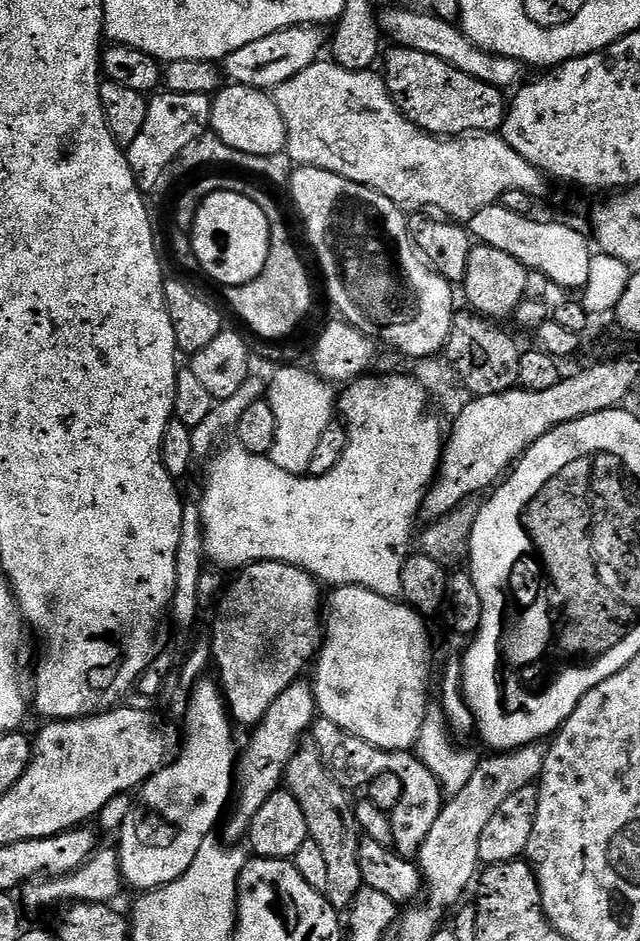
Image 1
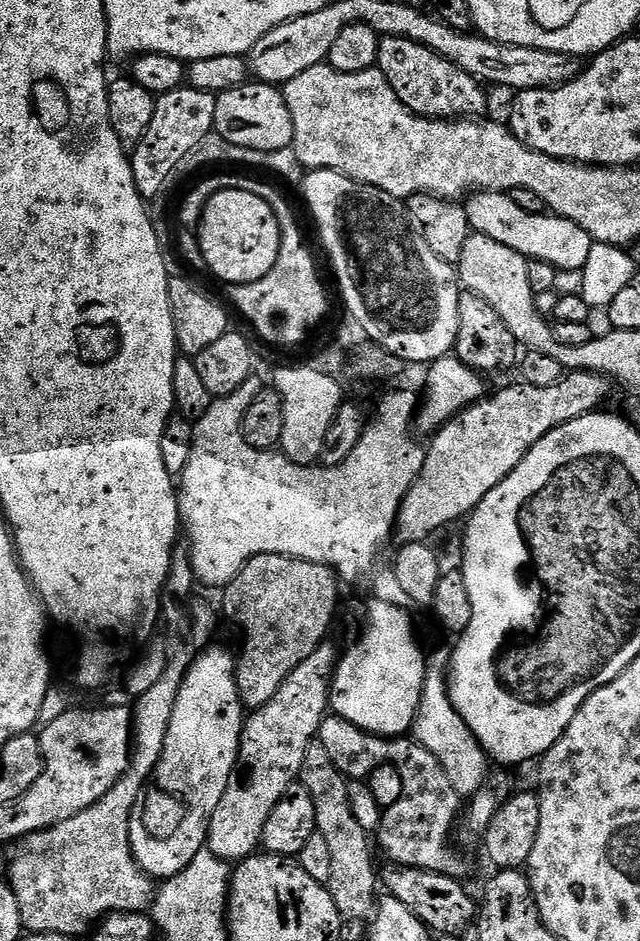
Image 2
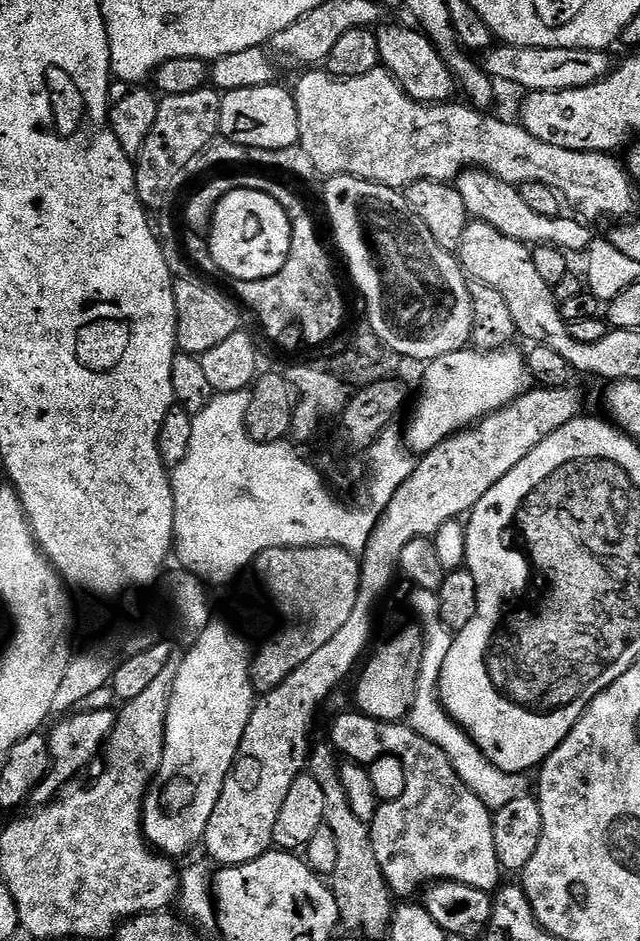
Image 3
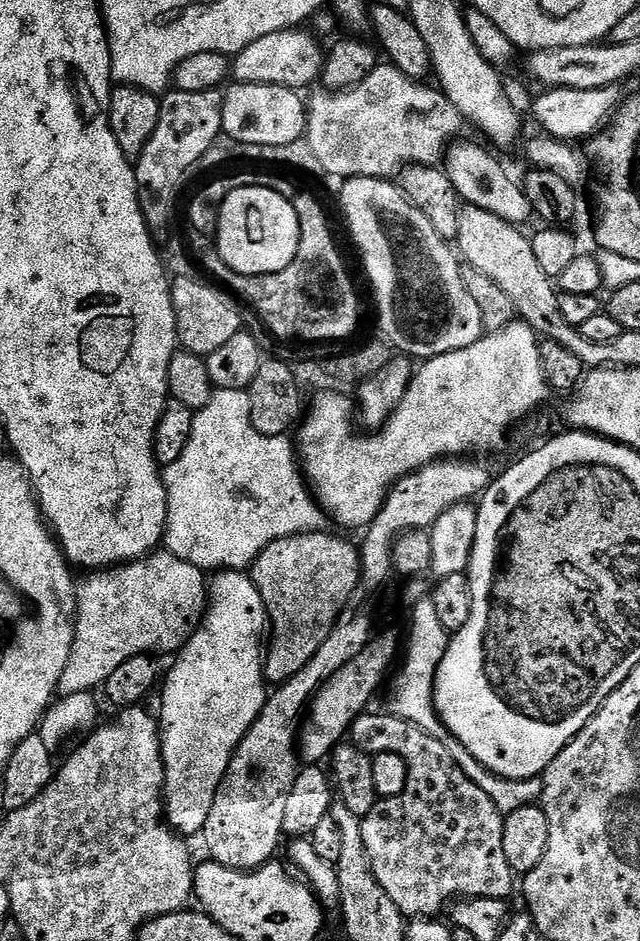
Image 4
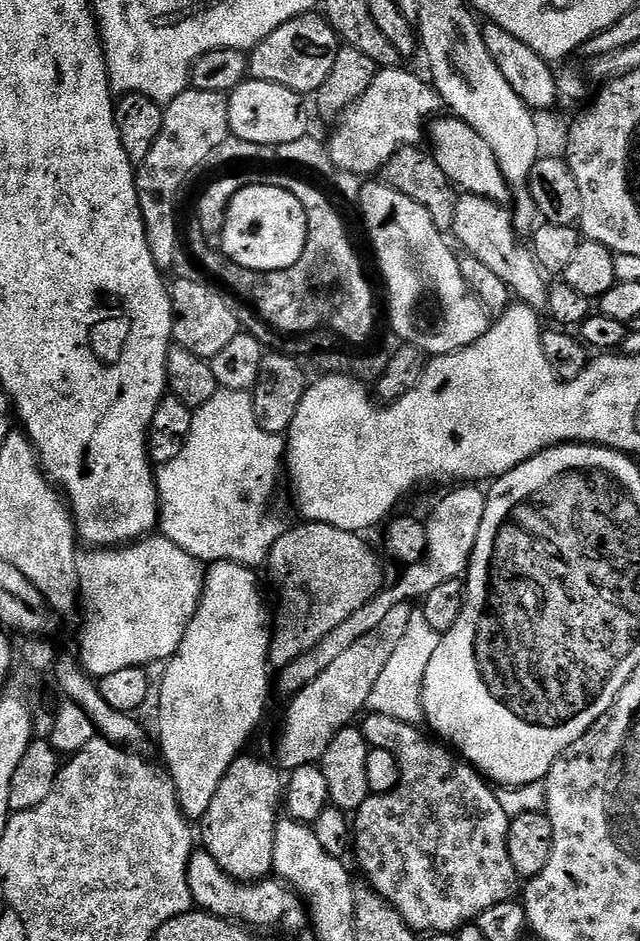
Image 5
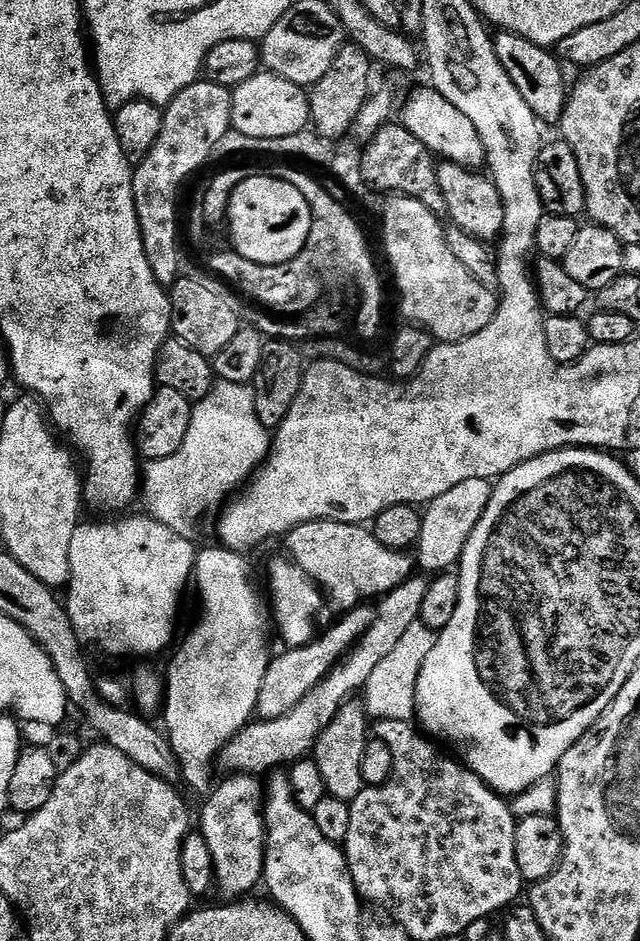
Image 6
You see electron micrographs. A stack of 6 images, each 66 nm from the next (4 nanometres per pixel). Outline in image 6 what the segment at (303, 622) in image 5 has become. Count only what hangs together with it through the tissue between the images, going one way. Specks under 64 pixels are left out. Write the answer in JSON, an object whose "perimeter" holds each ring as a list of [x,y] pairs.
{"perimeter":[[[311,520],[289,532],[286,543],[288,543],[287,555],[319,587],[326,597],[327,607],[329,604],[336,614],[351,612],[365,602],[379,601],[398,586],[411,580],[414,575],[414,560],[407,551],[392,551],[378,542],[372,530],[358,524]]]}

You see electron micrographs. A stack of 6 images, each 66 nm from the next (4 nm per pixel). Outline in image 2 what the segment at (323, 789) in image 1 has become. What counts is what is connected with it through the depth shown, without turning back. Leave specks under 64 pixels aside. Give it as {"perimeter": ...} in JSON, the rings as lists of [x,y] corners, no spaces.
{"perimeter":[[[314,742],[308,747],[306,762],[299,779],[316,799],[316,831],[326,838],[330,854],[333,855],[330,882],[326,887],[334,898],[334,906],[338,906],[341,921],[371,917],[378,900],[378,868],[376,872],[372,844],[368,841],[371,840],[370,833],[358,826],[358,818],[354,818],[354,810],[350,810],[349,781],[339,768],[336,768],[322,742]]]}

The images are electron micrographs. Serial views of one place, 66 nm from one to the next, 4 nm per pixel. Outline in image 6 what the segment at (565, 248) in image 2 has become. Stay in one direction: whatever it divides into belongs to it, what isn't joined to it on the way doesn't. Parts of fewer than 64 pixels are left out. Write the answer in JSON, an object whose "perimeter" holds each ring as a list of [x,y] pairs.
{"perimeter":[[[425,86],[413,94],[406,104],[402,123],[410,130],[410,134],[414,134],[414,138],[418,138],[418,142],[422,142],[422,146],[429,148],[433,156],[441,161],[473,170],[485,167],[488,155],[482,146],[478,130],[474,130],[474,122],[470,122],[470,118],[466,118],[458,106],[451,104],[435,88]]]}

